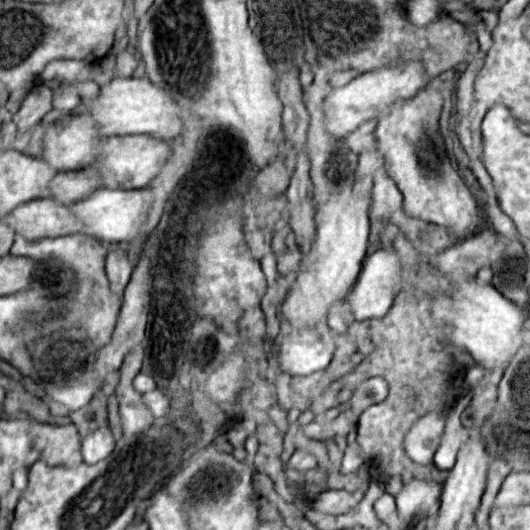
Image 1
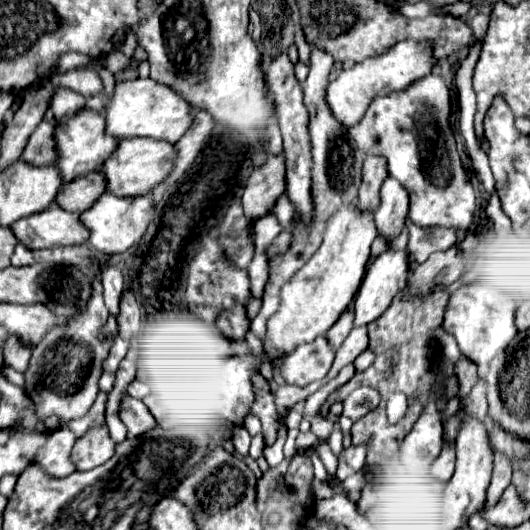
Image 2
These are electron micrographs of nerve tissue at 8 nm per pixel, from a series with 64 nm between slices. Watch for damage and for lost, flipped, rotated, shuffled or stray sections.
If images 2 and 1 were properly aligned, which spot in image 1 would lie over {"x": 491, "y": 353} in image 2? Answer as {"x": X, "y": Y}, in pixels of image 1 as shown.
{"x": 506, "y": 364}

